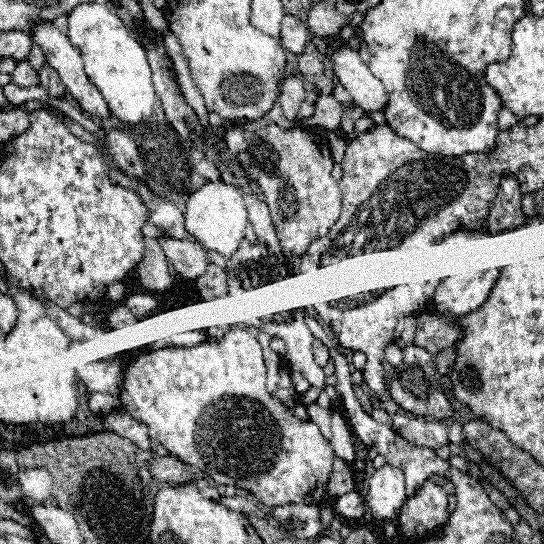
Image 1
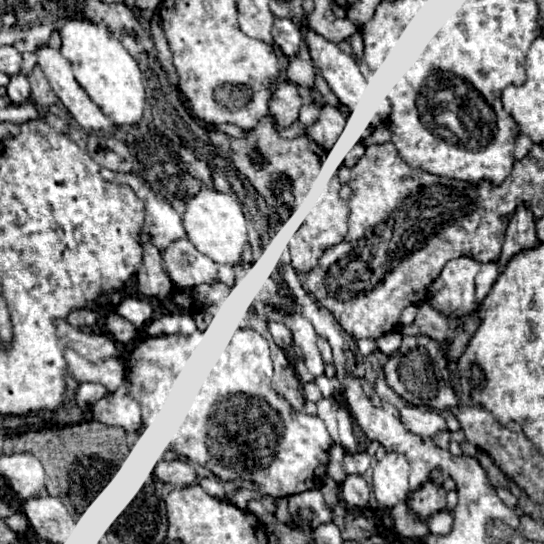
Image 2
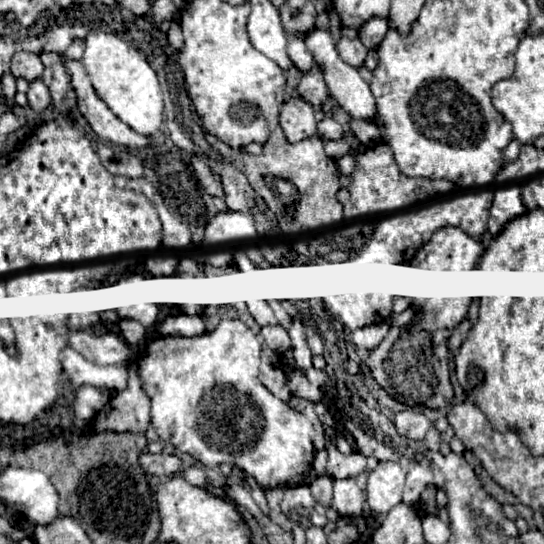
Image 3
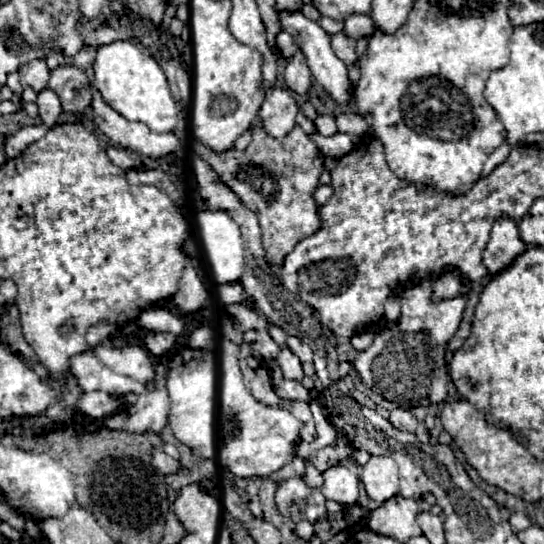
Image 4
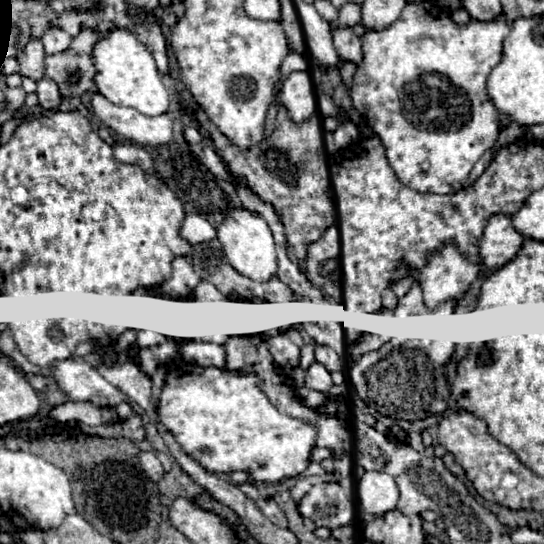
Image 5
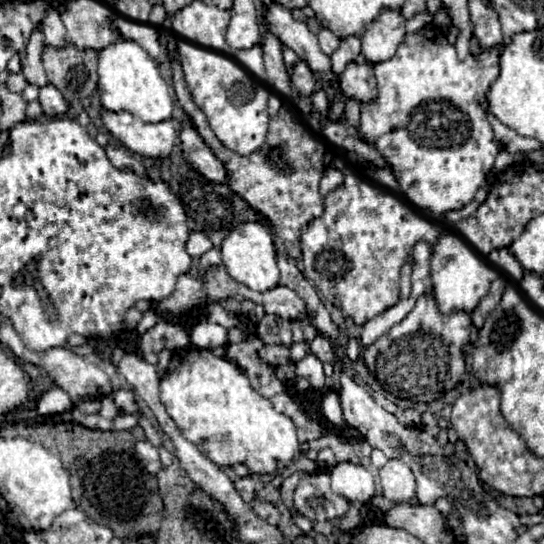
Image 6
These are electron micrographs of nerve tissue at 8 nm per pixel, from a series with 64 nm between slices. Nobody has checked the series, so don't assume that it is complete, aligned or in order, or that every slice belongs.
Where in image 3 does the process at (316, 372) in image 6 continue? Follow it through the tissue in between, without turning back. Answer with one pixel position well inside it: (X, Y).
(304, 359)

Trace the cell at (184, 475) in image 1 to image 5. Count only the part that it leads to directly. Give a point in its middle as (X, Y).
(153, 468)

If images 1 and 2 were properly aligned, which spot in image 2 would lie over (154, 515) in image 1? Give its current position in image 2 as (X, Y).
(164, 517)

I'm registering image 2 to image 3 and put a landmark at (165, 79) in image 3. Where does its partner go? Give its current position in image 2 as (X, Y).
(147, 68)

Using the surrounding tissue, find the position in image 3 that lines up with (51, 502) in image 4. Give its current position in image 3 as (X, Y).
(42, 514)

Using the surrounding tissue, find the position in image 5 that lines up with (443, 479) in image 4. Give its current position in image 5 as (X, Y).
(441, 491)

